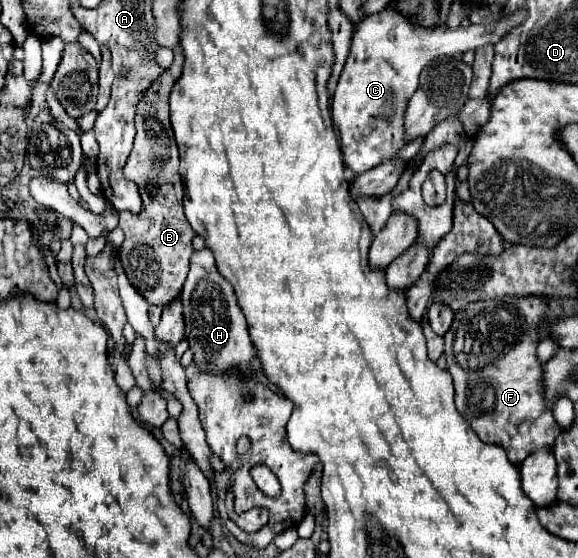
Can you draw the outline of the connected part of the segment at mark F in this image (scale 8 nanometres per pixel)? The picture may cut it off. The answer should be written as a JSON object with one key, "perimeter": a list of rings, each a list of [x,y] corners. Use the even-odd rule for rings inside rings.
{"perimeter":[[[528,296],[528,298],[494,298],[494,300],[482,300],[482,302],[474,302],[474,306],[466,306],[466,310],[460,310],[458,314],[454,314],[454,322],[450,326],[450,330],[444,336],[444,356],[446,356],[446,370],[452,374],[454,378],[454,388],[456,388],[456,408],[458,412],[470,422],[472,430],[476,432],[476,436],[486,442],[486,444],[496,444],[502,446],[510,458],[512,464],[520,464],[524,462],[526,456],[530,456],[536,450],[542,448],[552,448],[556,436],[560,434],[560,430],[554,426],[554,416],[550,410],[544,408],[542,402],[542,364],[536,358],[536,344],[538,344],[538,328],[540,324],[544,324],[546,320],[546,302],[542,296]]]}

